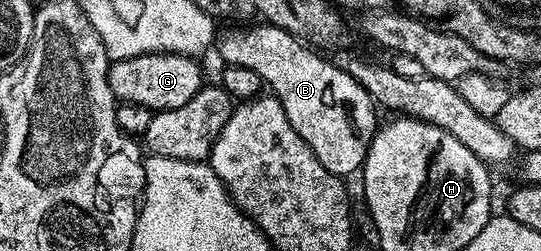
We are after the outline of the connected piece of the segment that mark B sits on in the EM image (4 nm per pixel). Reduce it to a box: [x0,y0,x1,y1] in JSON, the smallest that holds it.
[214,22,378,178]

